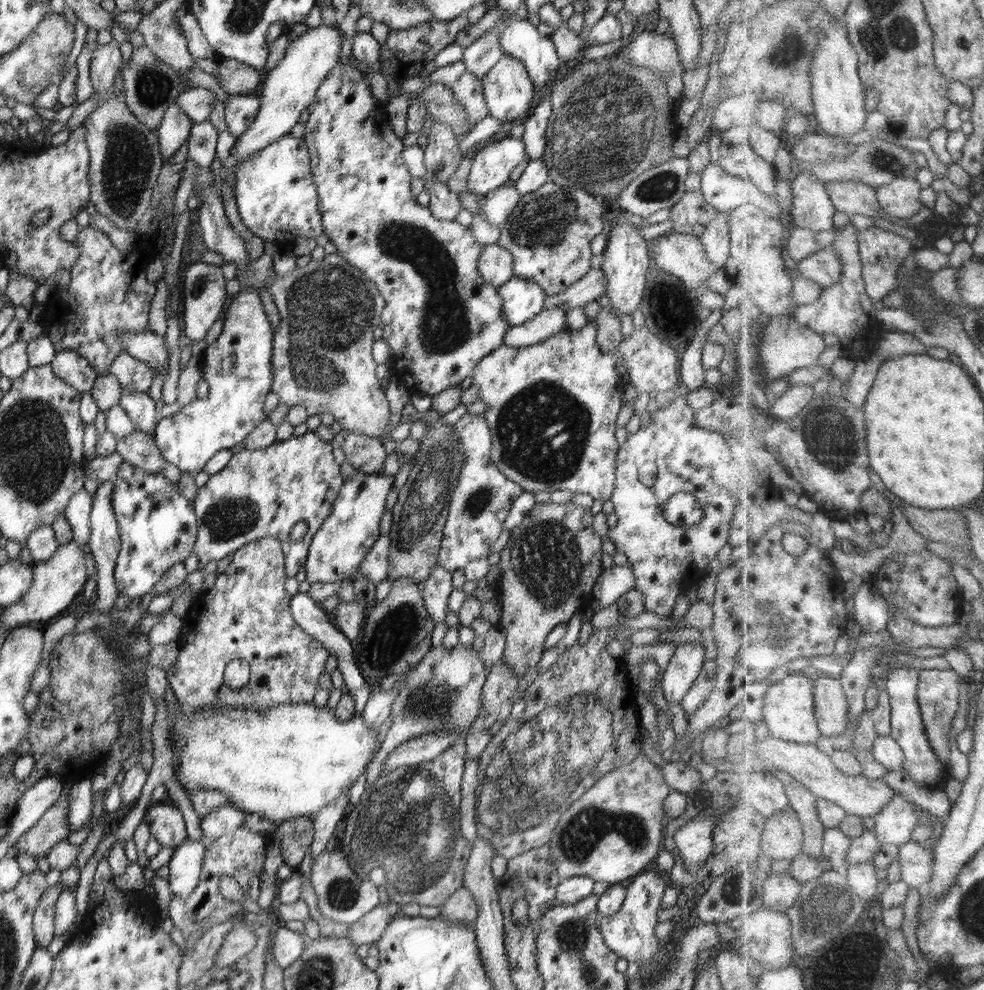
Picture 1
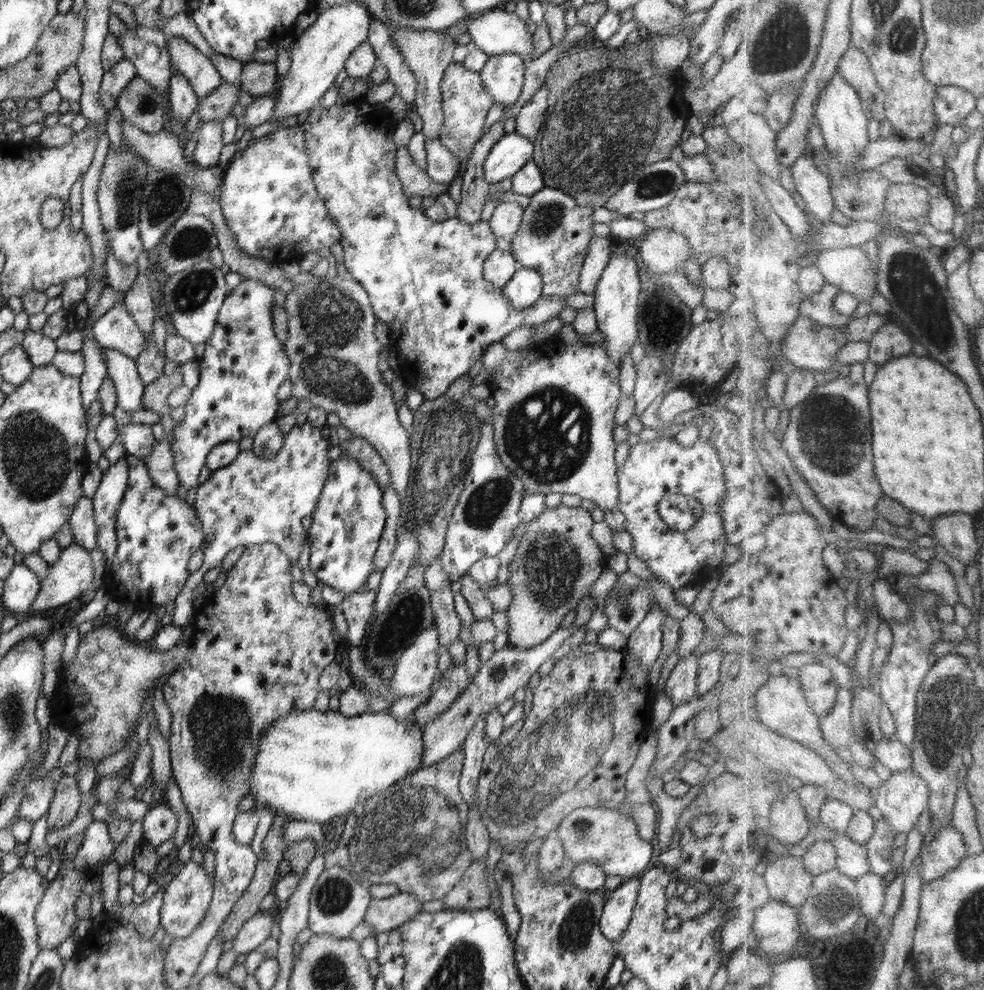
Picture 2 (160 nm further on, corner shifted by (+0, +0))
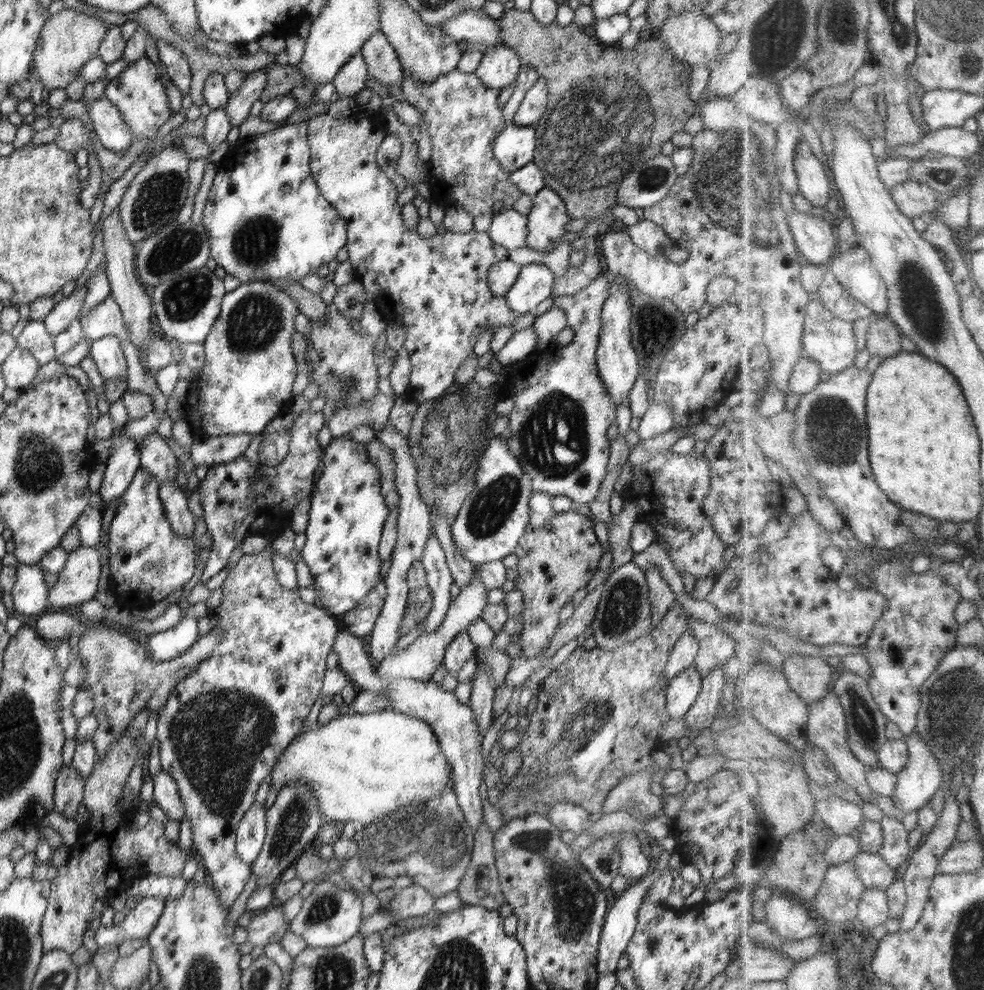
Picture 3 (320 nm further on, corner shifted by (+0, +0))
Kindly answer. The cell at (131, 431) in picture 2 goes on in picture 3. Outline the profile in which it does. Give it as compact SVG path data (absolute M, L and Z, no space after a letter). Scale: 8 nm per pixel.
M156 431L138 440L141 468L145 468L160 482L173 480L178 472L178 462L168 442Z

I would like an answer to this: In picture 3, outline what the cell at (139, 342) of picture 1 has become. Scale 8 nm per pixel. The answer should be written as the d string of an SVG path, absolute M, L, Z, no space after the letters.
M111 296L106 298L104 302L100 302L98 306L91 308L89 313L85 315L81 314L79 321L82 325L84 340L91 340L93 343L107 336L115 336L118 337L122 343L124 341L130 341L120 305Z

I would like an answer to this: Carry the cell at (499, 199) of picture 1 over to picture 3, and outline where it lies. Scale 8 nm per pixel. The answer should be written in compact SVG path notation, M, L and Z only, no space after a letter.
M515 209L496 212L492 217L492 226L487 231L495 244L507 250L526 247L527 216Z

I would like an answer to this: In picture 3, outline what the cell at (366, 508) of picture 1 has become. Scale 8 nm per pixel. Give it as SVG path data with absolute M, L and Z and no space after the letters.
M351 436L333 437L323 449L322 474L315 480L314 490L309 494L310 510L306 531L306 543L301 557L310 569L314 589L322 609L335 618L352 611L366 595L381 582L379 542L390 507L381 493L381 474L374 461L368 456L366 444L357 442Z

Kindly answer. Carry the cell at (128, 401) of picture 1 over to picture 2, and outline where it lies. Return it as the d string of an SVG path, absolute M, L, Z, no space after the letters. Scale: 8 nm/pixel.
M103 347L103 353L106 356L108 377L115 386L118 408L130 413L140 409L144 412L141 402L145 384L138 376L135 360L111 348Z

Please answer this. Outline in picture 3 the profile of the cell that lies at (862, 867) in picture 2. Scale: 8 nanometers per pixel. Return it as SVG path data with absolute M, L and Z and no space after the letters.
M863 850L852 864L856 864L867 888L887 891L898 880L898 872L884 859L882 853L870 854Z

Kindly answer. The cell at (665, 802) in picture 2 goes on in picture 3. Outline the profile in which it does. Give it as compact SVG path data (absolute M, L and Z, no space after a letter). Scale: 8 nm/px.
M663 847L662 849L664 850L663 853L660 854L660 857L656 857L657 866L653 872L650 872L650 874L642 880L629 884L627 889L620 896L610 898L610 907L604 917L604 922L602 923L596 956L596 972L598 974L617 972L618 960L624 956L626 947L628 946L630 939L634 936L637 927L637 912L639 911L639 907L643 904L643 899L651 884L659 877L662 870L666 869L669 863L671 853Z

